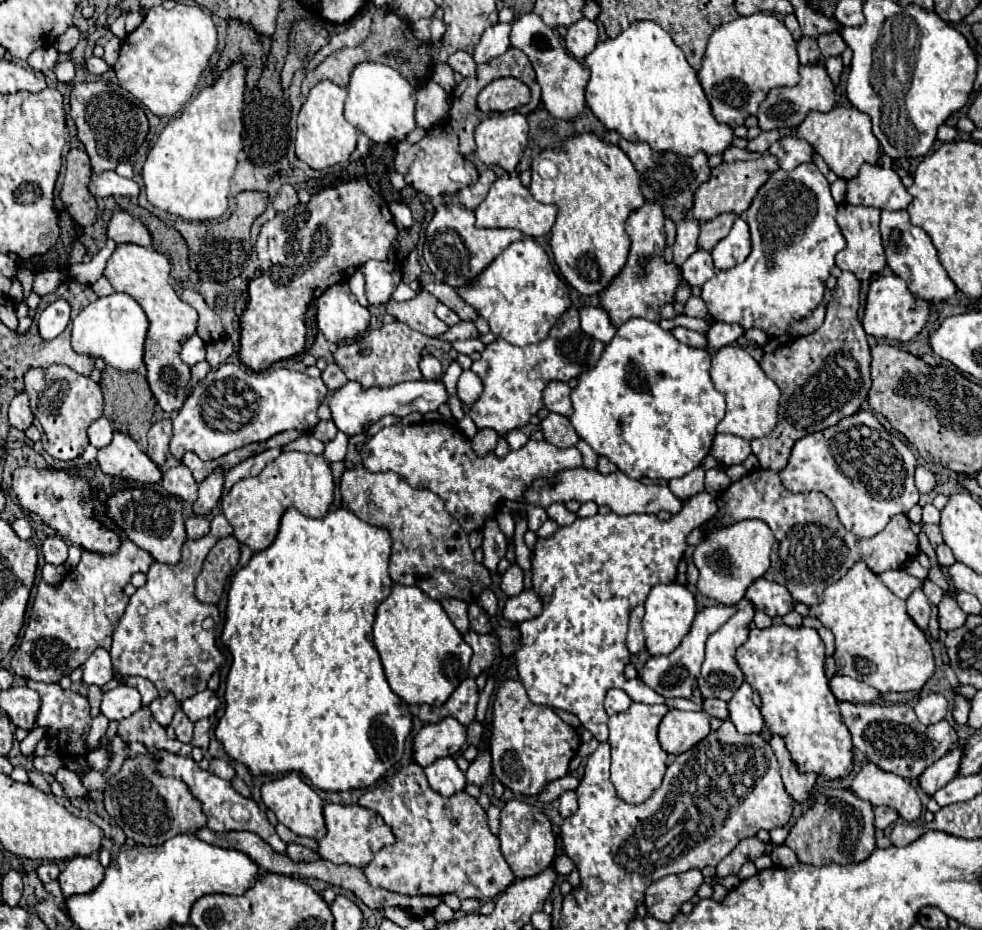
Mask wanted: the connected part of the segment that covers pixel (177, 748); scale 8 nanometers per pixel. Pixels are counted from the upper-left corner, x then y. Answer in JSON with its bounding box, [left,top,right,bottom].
[117,706,193,758]

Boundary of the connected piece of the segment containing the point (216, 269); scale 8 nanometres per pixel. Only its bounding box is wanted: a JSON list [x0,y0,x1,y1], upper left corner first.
[175,190,269,308]

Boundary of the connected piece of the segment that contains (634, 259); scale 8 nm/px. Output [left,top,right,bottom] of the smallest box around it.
[599,202,684,328]

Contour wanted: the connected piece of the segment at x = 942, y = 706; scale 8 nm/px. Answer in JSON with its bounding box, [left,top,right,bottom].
[915,694,947,726]

